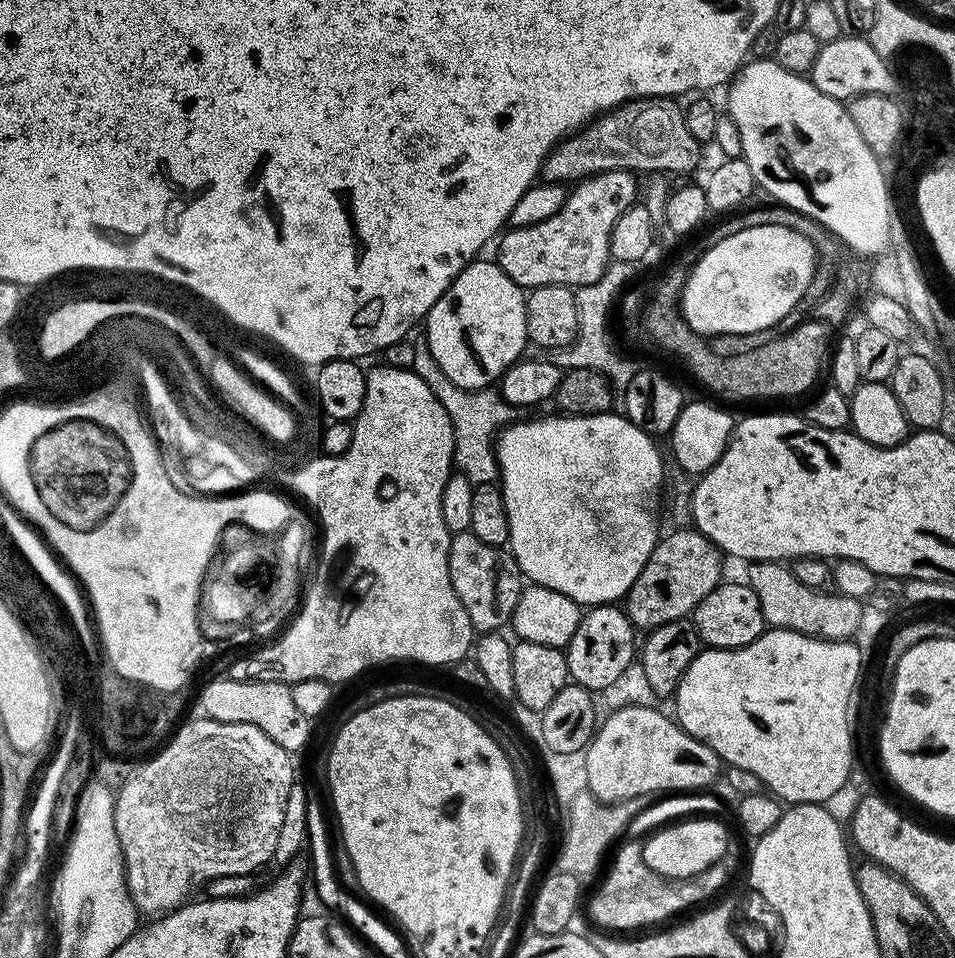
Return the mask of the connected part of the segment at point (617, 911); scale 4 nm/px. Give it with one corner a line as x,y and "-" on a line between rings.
621,843
615,849
617,850
616,857
613,858
612,865
609,866
608,873
605,874
604,881
600,884
600,889
593,894
592,901
588,904
593,918
604,927
601,928
604,930
612,930
608,928
644,928
647,924
663,925
676,918
671,918
671,916
676,916
679,912
684,911
687,913
711,901
713,899
711,896
715,892
722,891
727,886
728,879
736,872
735,851
729,850
706,870
688,876
684,880
674,880
667,876
659,876
657,872
650,870
650,866
646,866
644,849
639,843
623,844

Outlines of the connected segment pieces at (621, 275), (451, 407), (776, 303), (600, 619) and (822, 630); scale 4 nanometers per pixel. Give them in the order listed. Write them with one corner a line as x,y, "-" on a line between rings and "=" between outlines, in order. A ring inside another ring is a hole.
612,260
602,278
598,282
584,284
575,289
576,305
578,306
578,334
576,340
567,348
559,349
555,353
556,365
561,370
570,368
585,368
600,372
609,382
613,389
623,390
630,382
632,375
637,372
637,365
632,365
618,349
612,345
612,332
608,329
608,315
612,312
612,306
621,299
622,293
629,287
630,282
636,276
638,270
636,264
-
613,303
613,304
612,304
=
424,342
416,344
414,366
411,371
416,372
418,378
422,378
422,382
426,382
426,386
430,386
430,390
434,390
434,398
438,398
438,402
442,402
442,410
446,410
446,414
450,414
450,426
454,430
454,450
456,451
455,471
459,475
465,476
473,486
496,484
500,475
500,466
496,463
496,437
514,415
513,409
504,401
501,393
495,387
466,390
462,386
454,386
454,382
450,382
450,378
446,378
446,374
442,374
438,362
434,362
434,354
430,354
427,343
=
750,226
750,230
740,230
738,234
731,234
725,240
717,240
710,243
708,249
703,252
699,259
691,265
691,272
688,275
688,281
685,283
682,293
682,306
684,304
684,312
682,308
682,316
688,324
696,332
710,332
709,334
720,335
746,335
748,332
766,330
767,328
775,328
777,320
786,318
786,314
790,314
790,310
794,310
794,306
798,302
798,298
802,298
802,294
806,294
806,286
810,286
812,275
816,273
818,263
818,250
804,237
801,232
794,228
786,226
=
598,604
589,607
570,638
566,655
568,657
568,675
575,683
582,685
593,694
599,694
603,688
616,684
624,676
628,667
633,667
638,652
638,632
632,627
628,613
623,607
612,604
=
757,560
747,565
746,582
758,594
764,623
768,628
781,628
806,634
819,640
852,640
859,630
865,605
859,600
835,590
821,590
805,586
794,578
791,567
775,560

